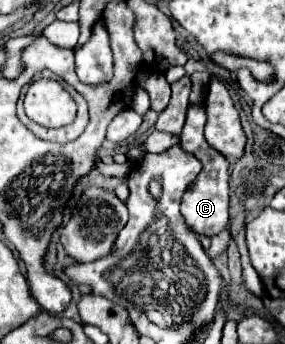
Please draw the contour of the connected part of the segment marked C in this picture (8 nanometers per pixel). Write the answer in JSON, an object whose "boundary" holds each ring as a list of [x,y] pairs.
{"boundary":[[[189,106],[187,112],[187,122],[183,126],[181,132],[181,146],[185,150],[189,150],[195,158],[201,160],[203,164],[197,180],[191,184],[191,188],[187,188],[187,192],[183,194],[183,204],[181,204],[181,214],[185,216],[187,224],[191,226],[191,230],[195,230],[195,234],[205,234],[205,236],[215,236],[221,230],[227,228],[229,224],[229,160],[221,156],[221,152],[215,152],[215,148],[211,148],[203,136],[203,128],[205,128],[205,106]]]}

